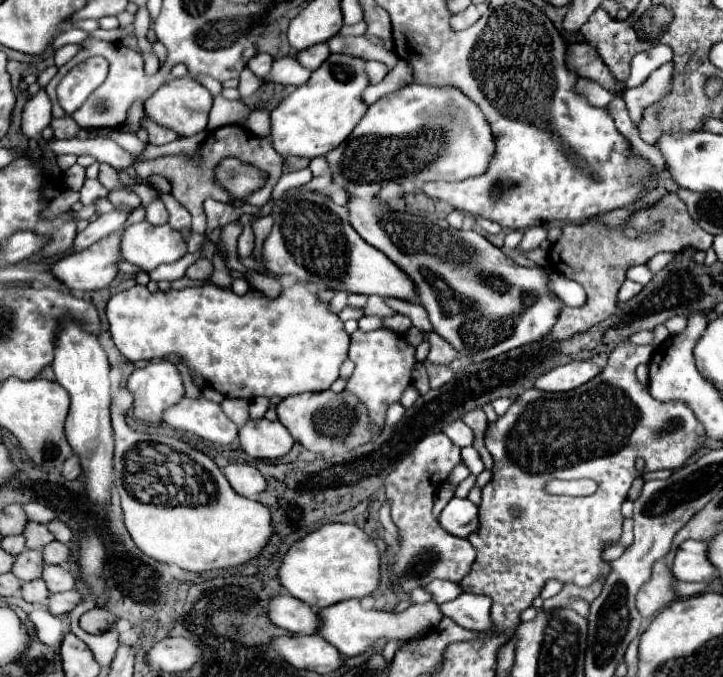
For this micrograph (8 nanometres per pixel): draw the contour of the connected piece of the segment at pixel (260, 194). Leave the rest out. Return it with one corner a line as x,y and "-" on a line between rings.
224,125
224,127
218,127
218,129
212,129
206,133
204,137
204,143
200,145
198,153
194,157
188,157
188,155
164,155
164,157
156,157
156,159
148,159
148,161
136,161
134,163
134,171
138,177
142,179
148,179
152,173
158,173
162,177
166,177
172,185
172,195
178,203
182,203
190,215
192,215
192,231
194,233
202,233
202,203
204,199
212,197
212,199
218,199
218,201
224,201
224,203
230,203
230,197
228,193
218,187
214,183
214,167
224,159
224,157
238,157
246,163
252,163
256,165
258,169
266,171
268,173
268,181
262,189
254,191
248,199
244,199
246,203
250,205
256,205
256,207
264,207
266,201
270,199
270,193
272,193
276,181
282,177
284,173
284,161
282,157
274,151
270,139
262,139
262,137
256,137
252,135
248,129
240,127
240,125

